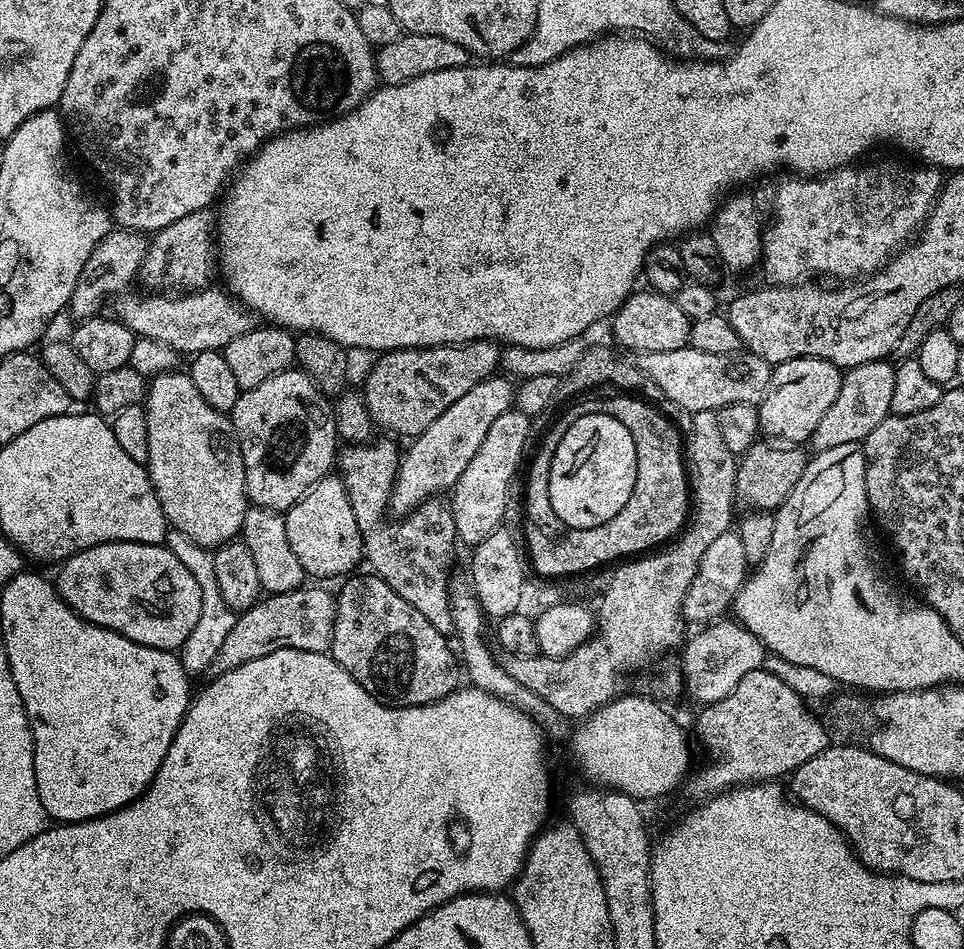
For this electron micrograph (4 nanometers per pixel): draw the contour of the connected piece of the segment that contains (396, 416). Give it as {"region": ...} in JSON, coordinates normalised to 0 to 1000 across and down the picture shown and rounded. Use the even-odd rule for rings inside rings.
{"region":[[[490,358],[487,362],[460,362],[449,367],[411,367],[408,371],[399,371],[393,376],[394,379],[382,392],[378,400],[376,416],[378,427],[384,436],[387,448],[391,452],[399,451],[399,456],[408,460],[423,459],[430,462],[459,436],[459,432],[467,432],[479,415],[492,411],[496,403],[505,400],[519,388],[520,364],[508,358]]]}

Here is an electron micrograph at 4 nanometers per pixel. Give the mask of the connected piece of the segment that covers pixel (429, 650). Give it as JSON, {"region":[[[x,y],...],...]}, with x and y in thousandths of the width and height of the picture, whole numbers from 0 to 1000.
{"region":[[[362,606],[354,614],[358,615],[349,628],[349,650],[342,684],[344,694],[351,697],[389,738],[406,742],[408,746],[445,742],[472,729],[479,717],[479,704],[470,680],[469,683],[465,680],[466,671],[450,664],[445,653],[434,647],[434,643],[429,643],[429,639],[425,639],[425,634],[421,634],[421,630],[410,624],[396,608],[373,606]]]}

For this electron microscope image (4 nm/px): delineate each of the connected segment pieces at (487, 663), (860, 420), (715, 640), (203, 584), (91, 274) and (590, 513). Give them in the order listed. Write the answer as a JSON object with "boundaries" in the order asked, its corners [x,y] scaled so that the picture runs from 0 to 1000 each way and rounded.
{"boundaries":[[[[484,619],[477,620],[468,627],[469,633],[469,656],[471,668],[477,672],[477,683],[475,679],[475,687],[479,692],[479,704],[493,724],[504,727],[508,731],[512,731],[517,738],[523,738],[527,742],[534,742],[536,746],[547,750],[553,757],[561,757],[560,754],[570,753],[571,747],[568,743],[562,740],[562,736],[558,736],[558,731],[550,731],[550,727],[546,727],[546,723],[537,723],[537,719],[533,719],[533,714],[529,714],[529,710],[525,710],[525,706],[518,698],[518,694],[506,684],[506,679],[501,674],[502,656],[504,650],[498,641],[497,633],[493,627]]],[[[920,378],[898,381],[879,389],[871,397],[871,414],[865,419],[861,432],[853,436],[840,465],[843,477],[865,474],[865,470],[892,468],[924,435],[923,418],[927,413],[928,387]]],[[[744,652],[722,664],[717,670],[718,667],[709,680],[707,711],[713,732],[718,732],[723,738],[723,743],[740,742],[753,736],[753,731],[757,731],[757,727],[761,727],[761,723],[766,723],[766,719],[774,714],[774,710],[794,703],[793,678],[762,652]]],[[[182,558],[175,560],[172,575],[176,584],[180,584],[185,592],[189,592],[193,601],[197,601],[197,605],[201,605],[201,613],[205,613],[210,622],[210,647],[205,647],[205,655],[201,664],[197,664],[197,672],[193,672],[191,680],[185,684],[185,690],[189,702],[196,710],[212,707],[215,709],[220,703],[226,685],[230,682],[230,677],[234,673],[234,668],[239,668],[239,664],[242,663],[246,646],[242,645],[239,639],[234,639],[234,634],[230,632],[230,622],[226,622],[226,609],[222,609],[222,588],[217,579],[201,571],[201,567],[193,567],[193,563]]],[[[121,239],[112,246],[109,253],[104,253],[89,276],[81,301],[77,301],[77,310],[73,317],[73,329],[79,332],[80,338],[92,337],[94,333],[105,332],[108,319],[121,310],[128,309],[136,295],[140,296],[145,289],[145,281],[154,267],[156,253],[152,248],[134,244],[132,240]]],[[[611,432],[592,445],[593,448],[585,451],[583,466],[579,466],[579,474],[575,474],[575,483],[571,487],[571,530],[575,532],[578,549],[586,557],[624,554],[624,550],[633,550],[633,546],[654,529],[660,507],[658,462],[654,462],[654,453],[633,436]]]]}

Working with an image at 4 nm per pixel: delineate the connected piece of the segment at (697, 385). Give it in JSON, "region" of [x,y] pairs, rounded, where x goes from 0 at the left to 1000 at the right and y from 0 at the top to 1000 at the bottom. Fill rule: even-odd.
{"region":[[[720,366],[707,369],[683,369],[665,371],[659,376],[659,384],[674,398],[678,398],[683,411],[687,411],[692,425],[711,430],[714,436],[724,432],[742,434],[749,428],[761,424],[774,424],[787,428],[801,401],[802,385],[786,377],[782,372],[769,369],[762,375],[732,373]]]}

